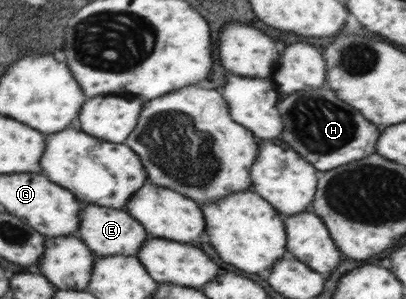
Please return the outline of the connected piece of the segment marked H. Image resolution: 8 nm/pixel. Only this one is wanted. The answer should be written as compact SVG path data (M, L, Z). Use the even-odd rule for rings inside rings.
M321 86L314 90L281 95L278 104L278 110L286 122L286 129L280 139L313 163L319 172L367 158L377 152L378 138L381 138L382 128L371 123L361 111L350 106L350 103L336 96L334 90Z

